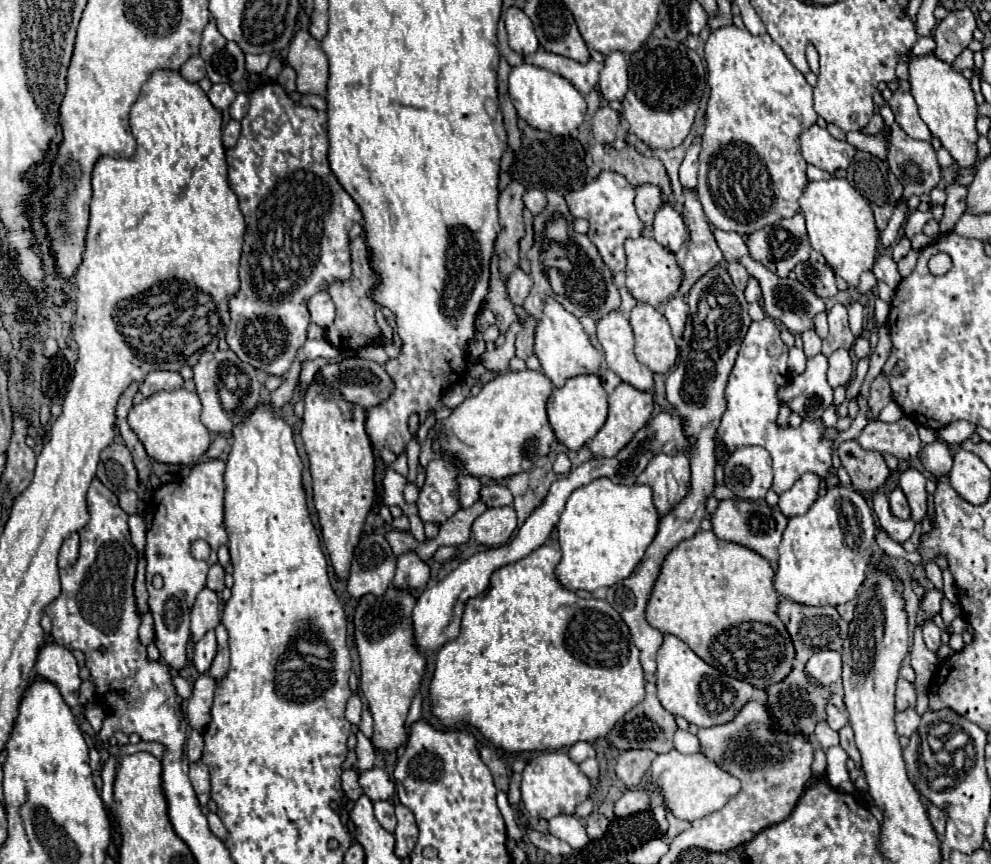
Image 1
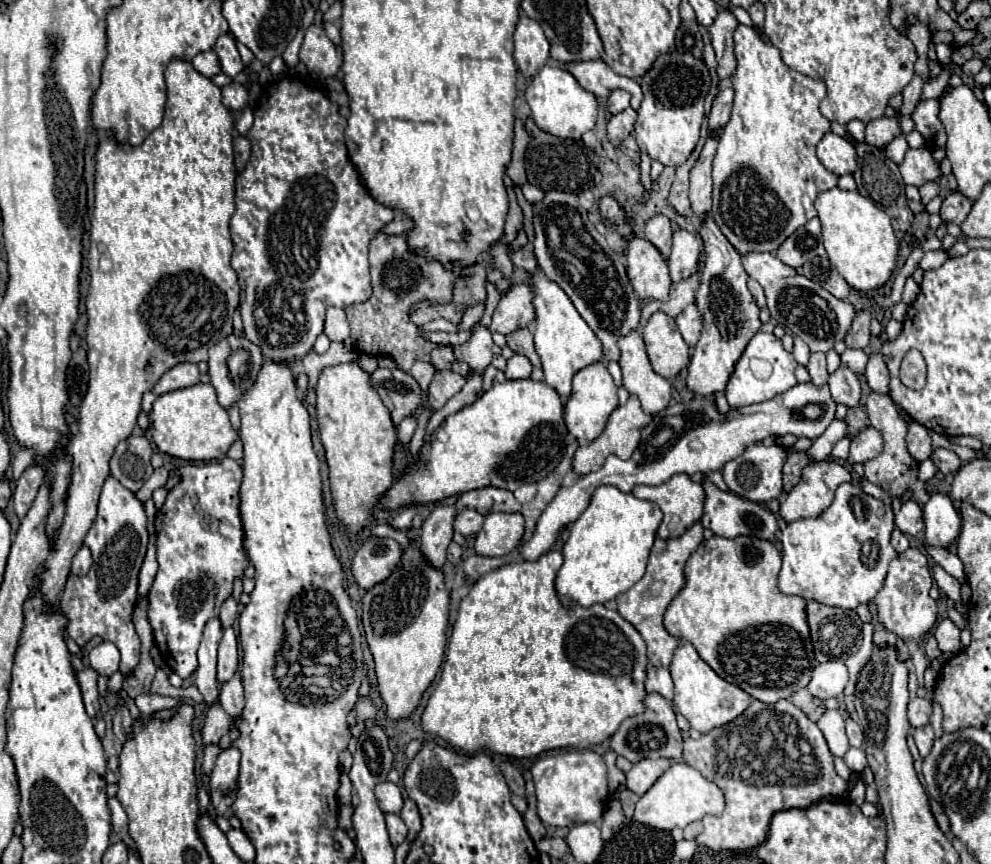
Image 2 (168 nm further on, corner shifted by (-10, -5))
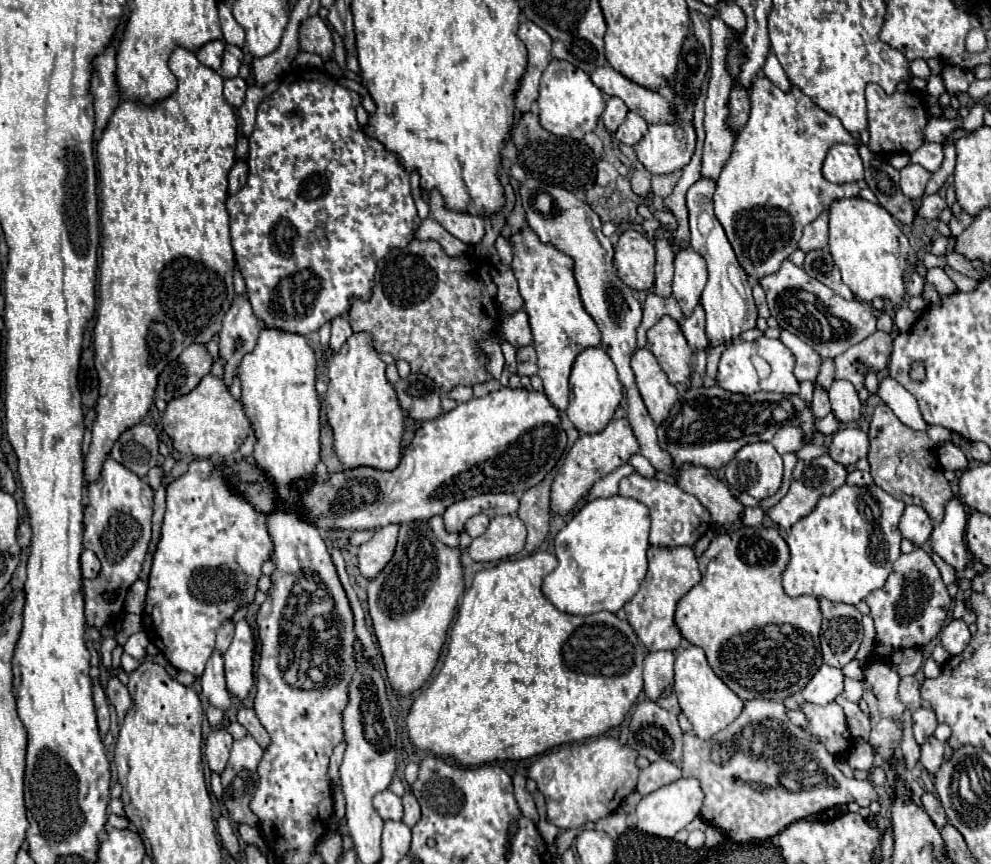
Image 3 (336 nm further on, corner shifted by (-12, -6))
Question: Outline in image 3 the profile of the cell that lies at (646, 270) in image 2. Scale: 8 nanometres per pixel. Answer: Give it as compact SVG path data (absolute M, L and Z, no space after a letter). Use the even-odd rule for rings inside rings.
M628 230L620 236L614 250L614 266L618 276L630 288L644 292L644 236L636 230Z

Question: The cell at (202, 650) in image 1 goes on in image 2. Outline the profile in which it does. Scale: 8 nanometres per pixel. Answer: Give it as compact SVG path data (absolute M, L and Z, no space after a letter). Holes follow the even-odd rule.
M224 629L224 637L218 647L218 681L230 681L238 671L238 641L234 629Z

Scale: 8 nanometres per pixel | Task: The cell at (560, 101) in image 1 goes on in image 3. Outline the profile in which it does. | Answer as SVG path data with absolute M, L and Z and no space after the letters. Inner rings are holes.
M552 60L544 70L540 82L538 108L540 108L540 126L544 126L548 132L556 136L582 140L586 132L596 130L598 118L604 112L604 98L600 88L592 84L592 80L584 70L564 60Z

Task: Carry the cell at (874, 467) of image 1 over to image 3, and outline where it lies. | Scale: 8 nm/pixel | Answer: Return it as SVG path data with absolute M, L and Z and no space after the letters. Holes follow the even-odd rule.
M878 404L874 408L868 438L868 462L874 482L894 498L902 500L904 504L922 506L934 522L942 522L944 504L952 498L952 488L950 482L942 476L942 466L934 456L936 442L932 442L926 432L916 432L904 426L886 404Z

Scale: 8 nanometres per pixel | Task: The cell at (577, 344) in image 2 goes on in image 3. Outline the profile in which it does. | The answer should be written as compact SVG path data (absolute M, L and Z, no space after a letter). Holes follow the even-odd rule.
M528 226L520 234L512 236L512 250L512 270L524 298L524 310L530 318L534 350L538 354L538 374L544 382L544 394L560 412L564 412L570 400L568 378L572 364L582 350L600 346L600 330L580 302L578 286L572 276L570 256L558 252L550 244L542 244Z

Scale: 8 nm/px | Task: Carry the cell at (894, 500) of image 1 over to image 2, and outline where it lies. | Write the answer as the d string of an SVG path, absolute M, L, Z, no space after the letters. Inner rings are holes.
M912 499L904 501L900 513L896 515L896 527L906 535L918 535L924 529L924 519L922 519L920 505L914 503Z

